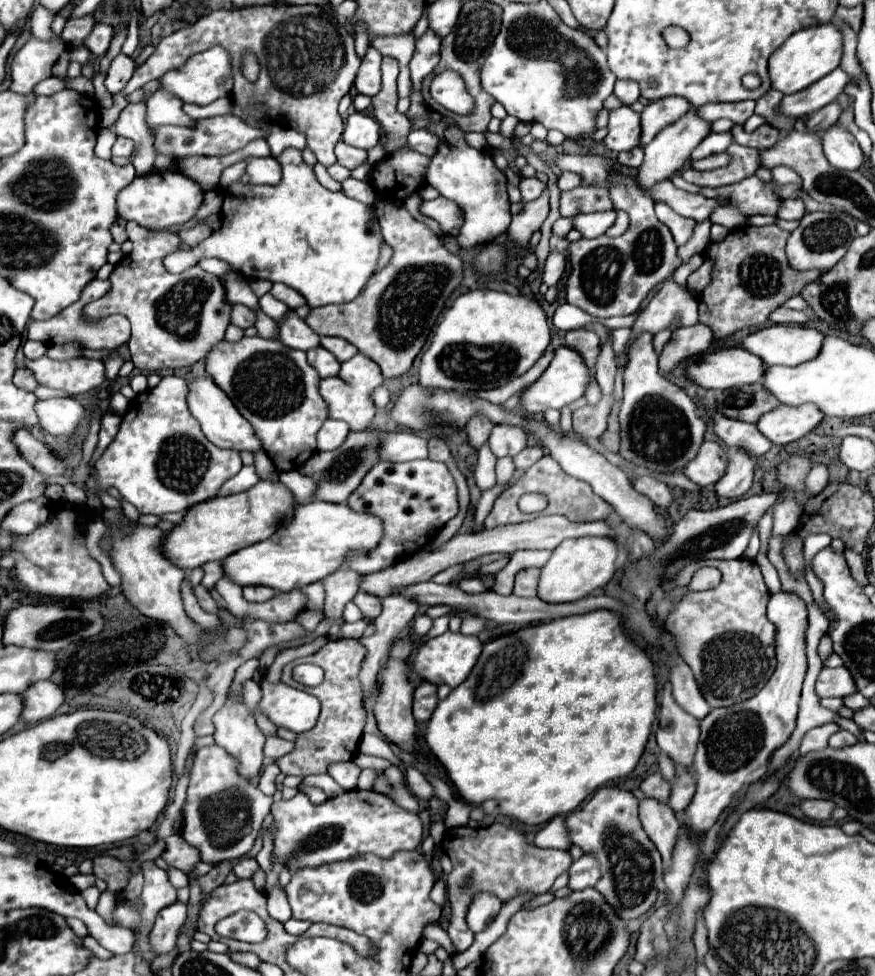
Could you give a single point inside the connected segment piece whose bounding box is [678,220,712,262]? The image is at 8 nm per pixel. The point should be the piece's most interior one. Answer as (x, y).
(701, 237)

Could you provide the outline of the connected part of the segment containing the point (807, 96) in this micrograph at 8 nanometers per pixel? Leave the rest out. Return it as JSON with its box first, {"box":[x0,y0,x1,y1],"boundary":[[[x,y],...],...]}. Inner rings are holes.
{"box":[780,68,852,118],"boundary":[[[838,68],[834,70],[834,74],[828,74],[826,78],[822,78],[822,82],[814,82],[814,86],[808,86],[806,90],[784,96],[780,110],[786,116],[794,116],[794,118],[808,116],[814,110],[820,110],[824,104],[836,100],[836,96],[844,92],[844,86],[850,80],[852,76],[848,76],[842,68]]]}

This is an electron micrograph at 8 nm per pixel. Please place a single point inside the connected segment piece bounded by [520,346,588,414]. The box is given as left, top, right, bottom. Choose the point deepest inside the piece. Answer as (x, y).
(564, 381)

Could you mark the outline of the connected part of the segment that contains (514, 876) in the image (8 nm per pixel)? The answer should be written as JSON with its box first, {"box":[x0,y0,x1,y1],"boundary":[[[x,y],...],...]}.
{"box":[442,824,572,954],"boundary":[[[492,824],[488,828],[472,828],[472,826],[450,828],[444,834],[442,850],[450,856],[454,866],[446,878],[446,884],[448,884],[448,904],[452,910],[448,920],[448,936],[454,944],[456,954],[464,952],[474,940],[474,932],[466,928],[466,920],[464,920],[472,894],[480,890],[488,890],[492,894],[498,894],[502,902],[510,900],[522,890],[544,894],[552,888],[554,880],[562,872],[566,872],[572,864],[572,856],[568,850],[538,848],[526,842],[526,838],[520,832],[512,828],[504,828],[502,824]]]}

